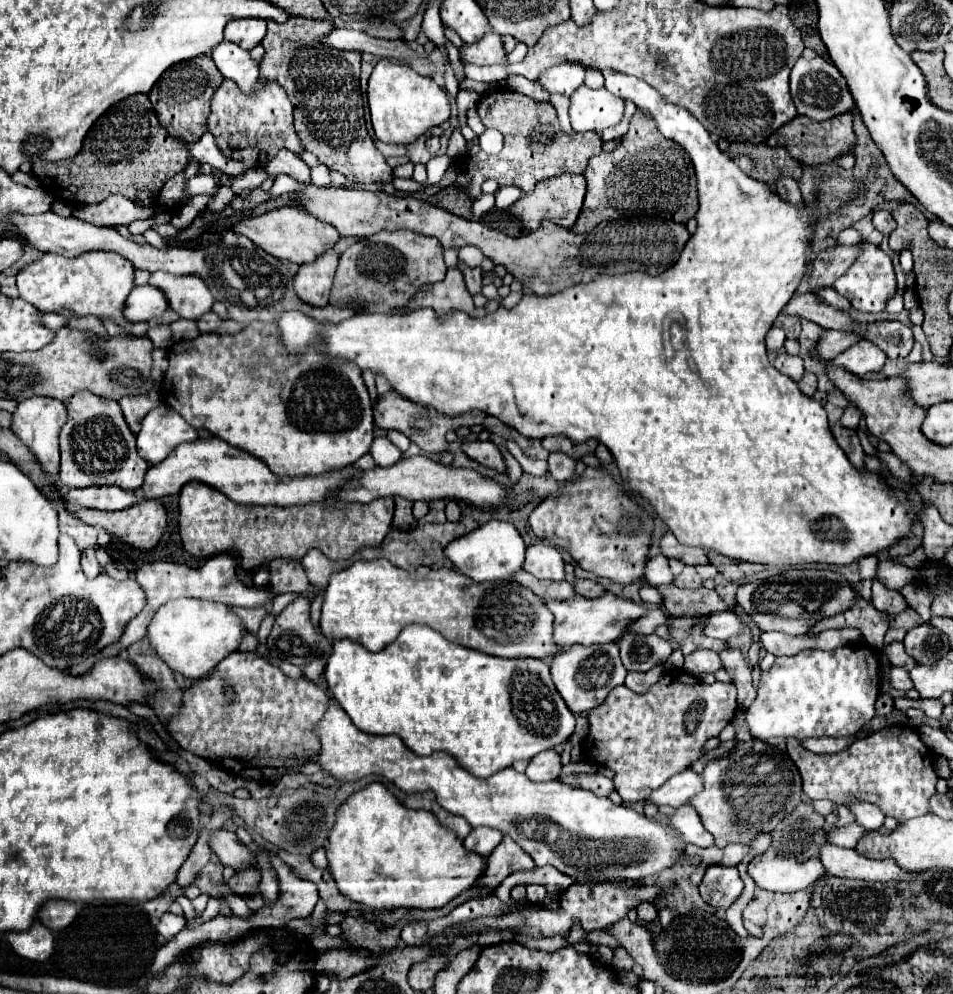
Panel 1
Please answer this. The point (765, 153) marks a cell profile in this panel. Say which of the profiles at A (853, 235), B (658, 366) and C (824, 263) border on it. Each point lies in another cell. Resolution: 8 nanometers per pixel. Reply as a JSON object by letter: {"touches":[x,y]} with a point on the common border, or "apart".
{"A":"apart","B":{"touches":[761,181]},"C":"apart"}

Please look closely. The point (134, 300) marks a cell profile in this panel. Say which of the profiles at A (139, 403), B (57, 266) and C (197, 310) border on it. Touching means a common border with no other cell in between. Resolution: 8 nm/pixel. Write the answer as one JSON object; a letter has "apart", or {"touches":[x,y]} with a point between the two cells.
{"A":"apart","B":{"touches":[124,308]},"C":{"touches":[163,292]}}

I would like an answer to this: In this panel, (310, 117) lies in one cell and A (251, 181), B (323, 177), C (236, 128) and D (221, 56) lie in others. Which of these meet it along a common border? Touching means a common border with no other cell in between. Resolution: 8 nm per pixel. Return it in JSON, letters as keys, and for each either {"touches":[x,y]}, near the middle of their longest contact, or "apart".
{"A":"apart","B":{"touches":[325,165]},"C":{"touches":[292,109]},"D":{"touches":[259,71]}}

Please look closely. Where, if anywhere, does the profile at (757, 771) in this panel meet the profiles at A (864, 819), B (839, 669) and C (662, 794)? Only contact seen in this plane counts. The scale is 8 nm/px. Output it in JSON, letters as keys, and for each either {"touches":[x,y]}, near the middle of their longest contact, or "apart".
{"A":"apart","B":{"touches":[760,740]},"C":{"touches":[698,792]}}

